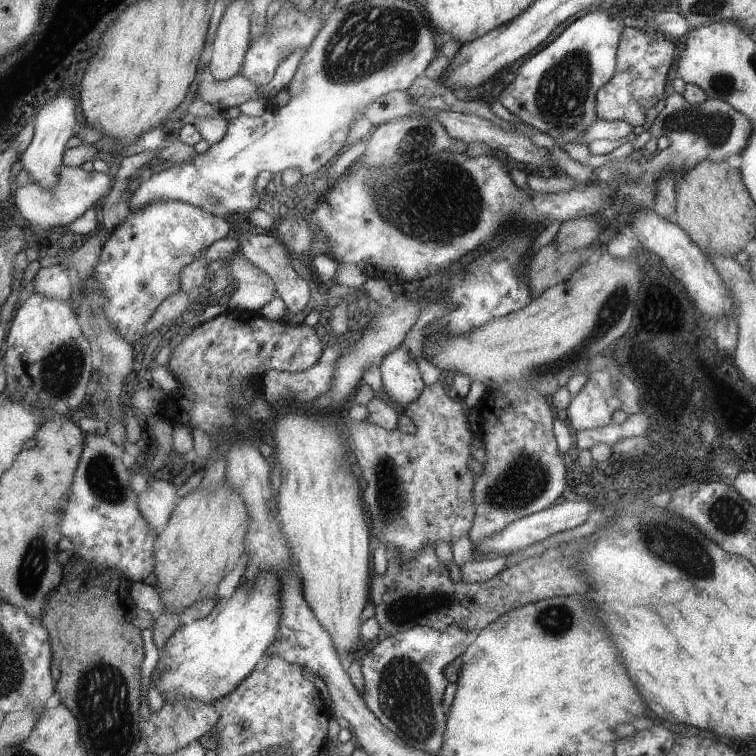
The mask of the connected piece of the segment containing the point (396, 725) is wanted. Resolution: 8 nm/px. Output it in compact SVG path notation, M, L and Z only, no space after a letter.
M451 624L443 631L430 627L415 626L403 633L394 633L379 637L366 648L365 654L360 658L361 671L365 680L364 702L372 714L379 718L388 730L404 739L413 749L438 755L444 744L446 726L446 714L442 708L442 696L448 686L446 679L446 666L452 664L460 656L480 630L468 630L459 624Z

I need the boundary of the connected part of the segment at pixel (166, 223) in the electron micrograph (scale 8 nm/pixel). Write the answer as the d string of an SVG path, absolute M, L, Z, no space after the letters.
M156 201L138 213L130 212L126 221L118 225L101 248L100 257L95 267L94 276L107 294L105 313L114 323L125 341L134 345L147 335L148 322L160 305L178 293L181 288L179 274L194 259L200 258L209 247L231 235L232 229L226 217L208 214L195 206L176 201Z

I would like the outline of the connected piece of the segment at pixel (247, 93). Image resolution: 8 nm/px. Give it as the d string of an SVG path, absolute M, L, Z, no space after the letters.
M207 73L199 85L197 95L223 112L230 107L240 106L246 100L263 99L258 88L256 83L242 75L227 81L215 81L213 76Z

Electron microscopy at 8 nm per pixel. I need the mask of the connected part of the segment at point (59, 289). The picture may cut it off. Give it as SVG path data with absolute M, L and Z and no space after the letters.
M53 266L40 268L34 280L34 292L44 295L46 298L68 301L73 288L68 280L66 266Z

